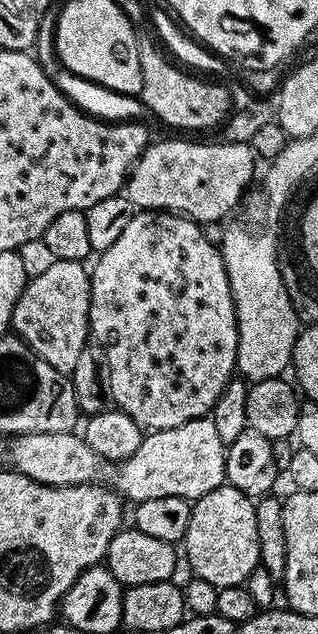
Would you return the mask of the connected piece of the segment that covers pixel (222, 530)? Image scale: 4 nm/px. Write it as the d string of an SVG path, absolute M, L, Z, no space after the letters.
M224 483L219 489L208 491L208 495L198 498L193 502L188 519L188 531L184 538L184 557L190 560L193 576L212 583L218 590L224 587L243 584L248 575L259 564L257 533L256 533L256 511L255 502L243 495L236 487Z

